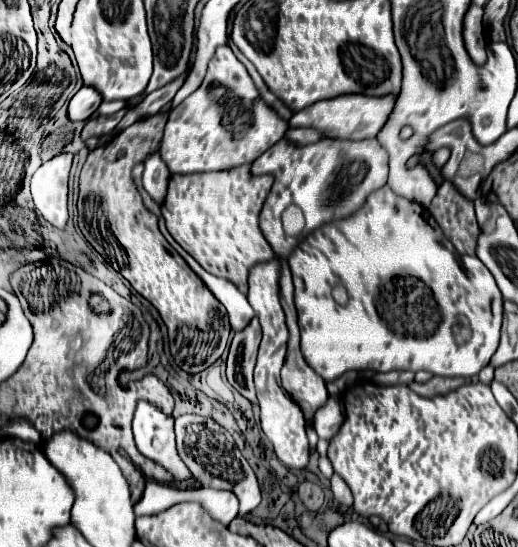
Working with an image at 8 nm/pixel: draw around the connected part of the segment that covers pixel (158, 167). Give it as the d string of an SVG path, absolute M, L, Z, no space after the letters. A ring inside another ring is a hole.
M158 153L150 155L144 161L144 189L148 191L148 195L156 201L162 203L166 197L166 189L168 189L168 179L170 179L170 171L166 167L166 163L160 159Z

